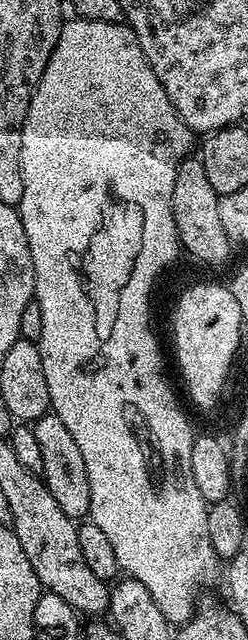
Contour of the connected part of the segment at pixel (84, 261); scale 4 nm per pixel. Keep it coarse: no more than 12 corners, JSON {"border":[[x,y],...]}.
{"border":[[66,21],[21,126],[52,413],[170,624],[219,559],[149,297],[194,131]]}

